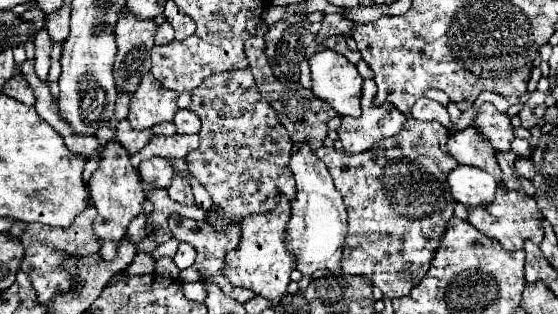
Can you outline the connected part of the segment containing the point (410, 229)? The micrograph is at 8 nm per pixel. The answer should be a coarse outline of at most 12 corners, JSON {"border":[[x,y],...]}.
{"border":[[440,122],[318,148],[348,212],[346,274],[386,298],[454,216]]}

